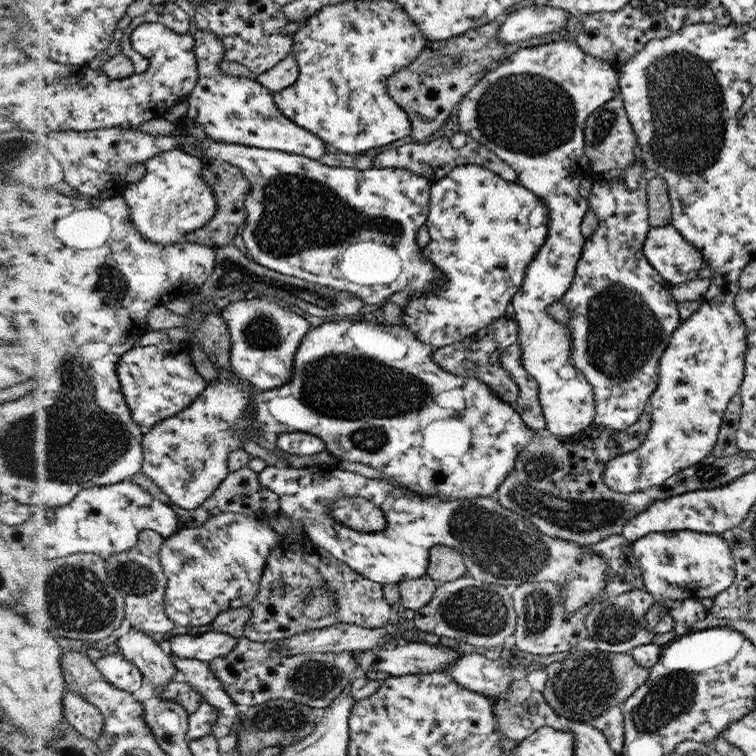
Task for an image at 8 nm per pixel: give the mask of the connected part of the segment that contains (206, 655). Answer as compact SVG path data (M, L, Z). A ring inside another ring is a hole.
M214 630L196 636L181 634L171 639L167 645L171 645L169 651L182 658L212 663L217 658L227 657L238 643L239 639L234 636Z

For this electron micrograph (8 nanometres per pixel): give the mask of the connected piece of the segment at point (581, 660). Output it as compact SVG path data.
M571 650L562 661L547 666L548 676L542 698L558 716L592 723L612 706L621 705L650 677L649 668L640 666L630 653Z

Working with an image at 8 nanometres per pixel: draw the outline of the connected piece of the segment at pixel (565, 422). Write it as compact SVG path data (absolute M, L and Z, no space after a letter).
M564 38L564 40L560 42L550 42L549 44L542 45L538 44L533 47L525 46L517 52L514 52L512 55L508 56L500 66L497 66L496 70L489 71L483 81L478 82L476 87L472 89L472 92L464 97L464 100L460 102L458 108L458 122L461 126L460 130L468 135L470 141L482 144L486 150L494 152L496 156L499 156L506 164L510 165L510 168L513 168L516 171L517 177L519 178L517 182L520 185L527 187L527 189L531 190L534 194L539 195L540 200L547 206L549 212L546 240L544 241L542 248L540 248L536 253L536 256L532 259L532 262L529 263L523 278L522 287L511 300L514 314L510 317L513 318L519 326L518 343L523 349L523 366L527 369L528 374L530 374L539 385L539 403L540 406L543 407L542 414L546 423L544 431L558 436L576 435L584 429L588 429L592 426L593 422L595 422L597 414L596 406L598 402L596 402L595 388L592 386L592 382L585 377L585 374L581 370L578 370L573 363L573 342L571 341L571 332L565 323L556 322L556 320L548 314L547 308L552 303L562 300L563 296L568 292L568 288L571 288L570 284L574 284L575 272L578 268L580 257L582 257L583 254L583 246L585 245L584 236L580 234L580 226L582 226L580 222L582 222L584 214L588 212L588 202L586 202L586 198L582 198L582 196L578 194L578 188L580 188L582 178L592 178L595 177L595 175L590 174L591 160L584 151L584 148L586 148L586 145L584 145L584 125L586 119L590 117L592 113L600 109L606 102L618 97L619 89L619 72L617 67L612 66L612 63L606 62L601 58L594 58L593 56L584 53L584 51L580 49L579 44L576 44L576 40L572 41Z

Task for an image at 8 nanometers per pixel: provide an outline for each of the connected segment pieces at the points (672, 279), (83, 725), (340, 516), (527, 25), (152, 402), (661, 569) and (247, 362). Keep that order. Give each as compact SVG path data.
M671 224L653 228L652 238L647 239L648 246L643 246L643 250L648 250L651 265L660 270L671 287L695 280L706 264L697 246L685 239Z
M69 692L65 698L65 718L84 736L98 741L107 726L103 710L82 694Z
M340 497L330 505L334 520L346 528L360 532L382 532L387 529L387 516L384 510L368 499L360 497Z
M533 5L524 7L505 16L496 40L514 44L562 30L571 14L562 8Z
M169 341L148 346L136 345L124 354L119 364L119 377L122 381L124 394L133 410L135 421L149 430L167 418L172 418L186 410L208 388L209 382L205 376L200 376L194 364L191 343Z
M692 530L651 533L635 540L634 552L643 574L643 589L654 595L655 600L665 604L667 600L684 598L714 598L730 588L735 582L735 558L728 542L720 535Z
M271 298L241 299L230 303L222 311L232 333L233 370L258 388L259 392L283 387L290 381L295 354L315 321L305 319L287 309L282 302Z

